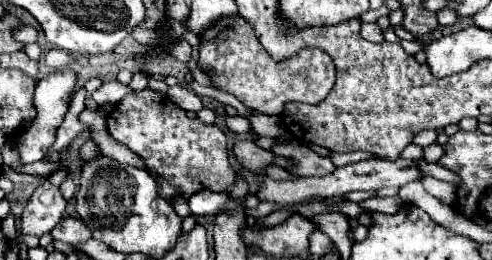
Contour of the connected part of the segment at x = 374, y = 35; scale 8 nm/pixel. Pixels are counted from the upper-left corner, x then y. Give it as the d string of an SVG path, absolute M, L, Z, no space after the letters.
M362 24L362 36L368 40L368 42L384 42L384 36L382 36L382 30L378 24Z

